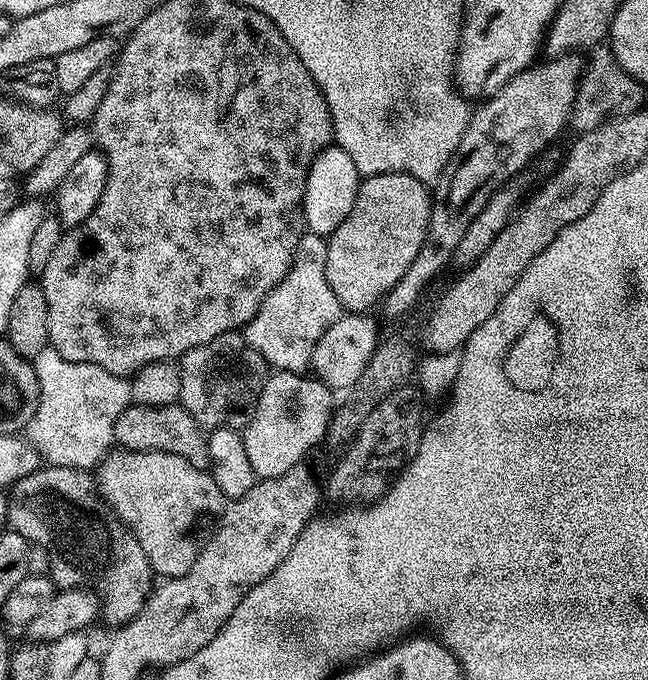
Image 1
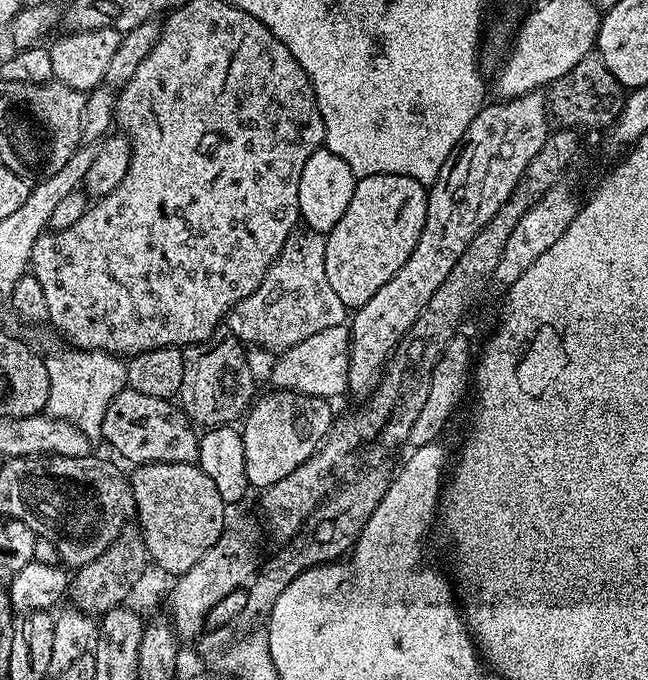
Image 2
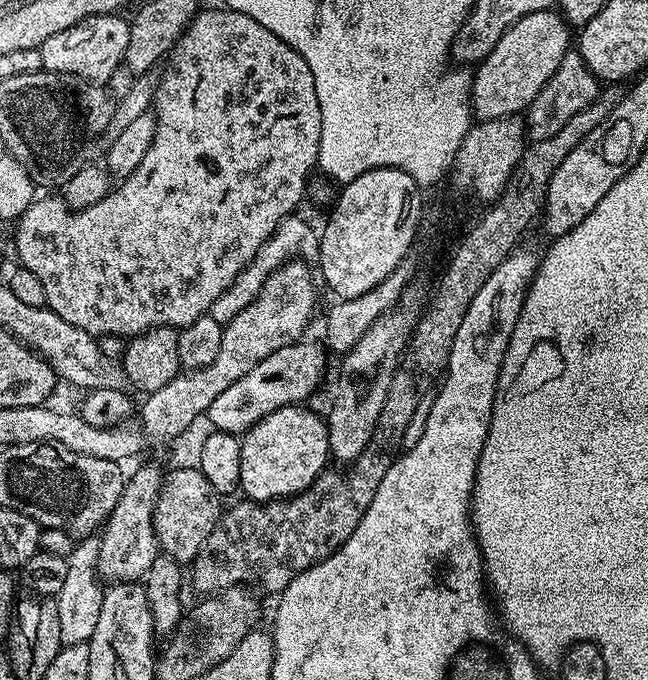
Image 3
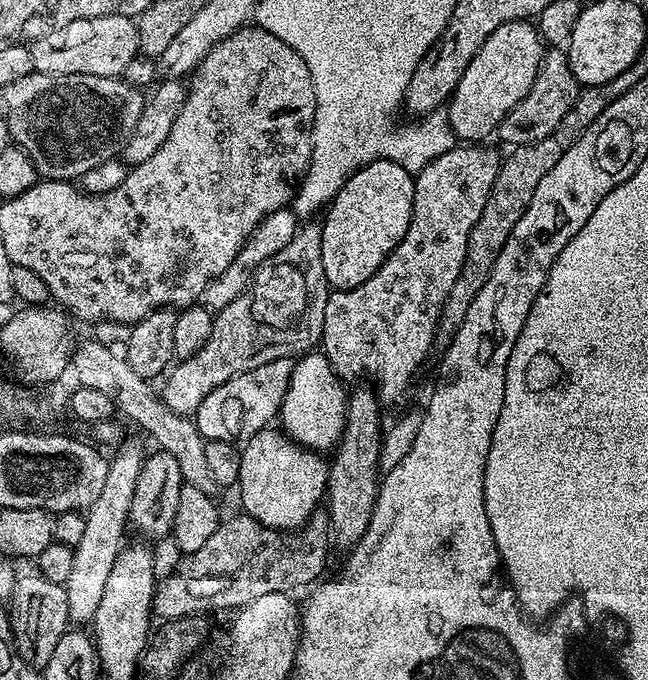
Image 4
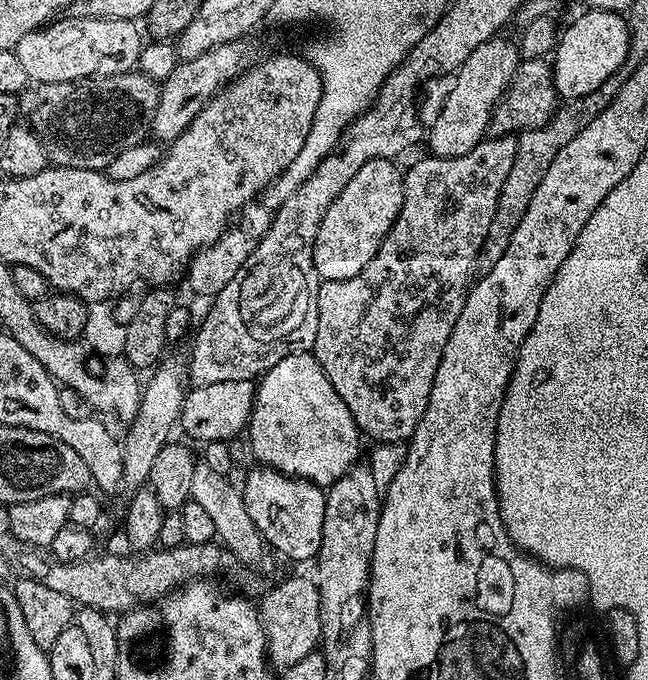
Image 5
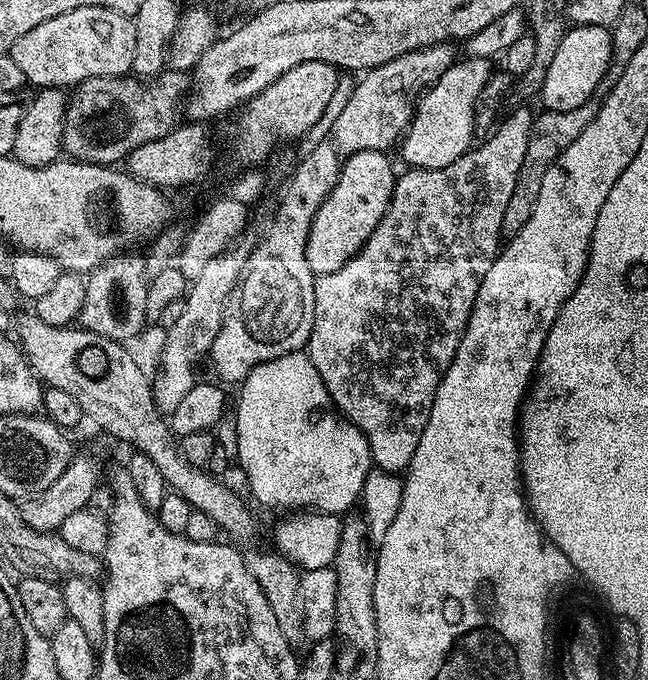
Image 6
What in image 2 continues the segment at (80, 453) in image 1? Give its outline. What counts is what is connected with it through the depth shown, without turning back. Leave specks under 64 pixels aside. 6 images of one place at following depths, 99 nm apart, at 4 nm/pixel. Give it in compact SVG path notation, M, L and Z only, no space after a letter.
M67 351L45 359L50 378L45 411L58 420L69 421L89 438L99 437L107 406L128 385L127 363L104 351Z

